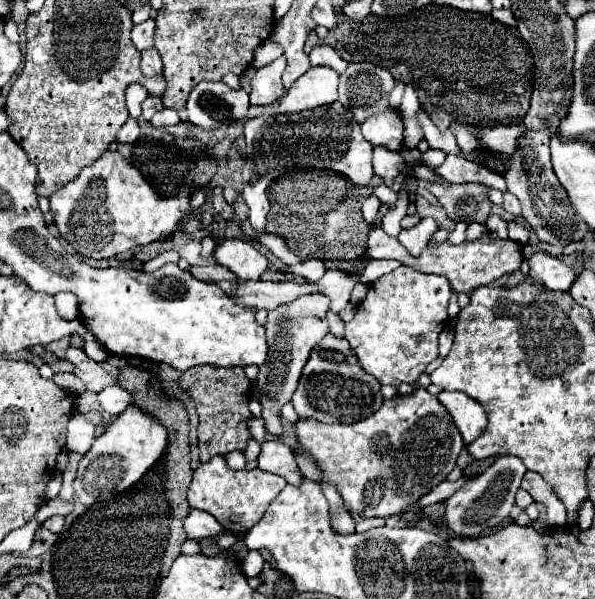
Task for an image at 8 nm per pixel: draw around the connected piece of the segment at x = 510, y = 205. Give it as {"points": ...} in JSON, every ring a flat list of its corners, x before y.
{"points":[[504,193,504,209,506,209,508,213,512,213,516,219,522,219,520,203,518,203,518,199,514,199,514,195,510,195,510,193]]}

